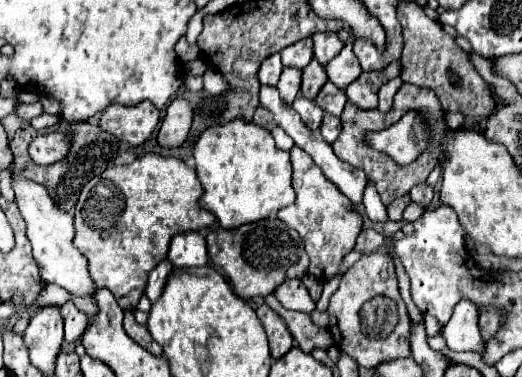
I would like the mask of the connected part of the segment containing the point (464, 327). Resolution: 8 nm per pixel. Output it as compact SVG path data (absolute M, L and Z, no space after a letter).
M462 300L442 330L450 350L470 350L482 354L484 342L478 330L478 306L472 300Z

